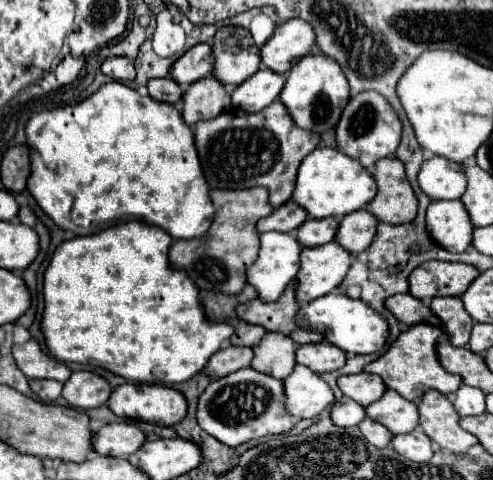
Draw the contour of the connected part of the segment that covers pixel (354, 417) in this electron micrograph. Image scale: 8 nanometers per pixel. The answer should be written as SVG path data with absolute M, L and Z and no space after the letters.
M343 397L341 401L335 401L331 405L331 421L337 427L355 427L363 419L365 419L365 409L349 397Z

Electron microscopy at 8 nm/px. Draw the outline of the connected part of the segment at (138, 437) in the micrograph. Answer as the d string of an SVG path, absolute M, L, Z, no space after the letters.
M109 423L93 433L91 447L105 457L127 457L145 441L145 433L131 423Z

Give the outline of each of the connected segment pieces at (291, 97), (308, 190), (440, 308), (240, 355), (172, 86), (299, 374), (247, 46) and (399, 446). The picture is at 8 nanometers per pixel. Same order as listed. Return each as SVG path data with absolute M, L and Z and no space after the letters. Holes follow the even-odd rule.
M309 53L289 69L285 77L285 87L279 93L279 101L285 105L289 117L299 129L311 131L321 137L323 133L337 127L343 107L349 101L349 85L339 63L321 53Z
M317 147L311 151L297 169L297 181L293 189L293 201L307 211L309 219L323 219L323 217L337 217L341 219L347 213L353 213L367 205L377 193L377 183L363 165L355 163L355 159L347 159L339 149L331 147ZM329 209L343 209L343 211L329 211Z
M435 297L429 307L441 319L443 331L449 335L451 345L465 347L471 335L473 319L463 311L461 299L459 297Z
M227 345L227 347L219 349L209 359L209 363L205 365L205 369L213 371L217 377L227 377L233 371L249 367L251 359L253 359L251 347L233 347L233 345Z
M151 79L147 83L147 89L149 89L149 97L171 105L175 105L183 95L183 89L173 79Z
M297 365L289 377L283 379L285 409L297 419L311 419L333 403L333 391L311 369Z
M221 27L213 37L211 49L215 59L213 75L227 87L237 87L261 67L259 47L243 27Z
M415 429L415 431L405 433L405 435L395 435L391 445L399 455L403 455L415 463L425 463L433 455L431 441L421 429Z

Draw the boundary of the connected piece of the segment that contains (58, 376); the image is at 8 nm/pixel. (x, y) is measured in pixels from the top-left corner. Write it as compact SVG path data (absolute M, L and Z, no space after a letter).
M29 339L23 345L13 345L13 357L27 379L55 379L65 383L71 375L71 369L65 363L45 355L35 339Z

